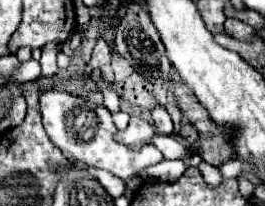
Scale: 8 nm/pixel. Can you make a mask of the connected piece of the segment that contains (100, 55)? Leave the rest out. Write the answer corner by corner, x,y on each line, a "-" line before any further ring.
98,39
94,51
92,51
92,61
90,65
92,67
98,67
102,71
102,77
106,83
112,83
114,81
114,73
112,73
112,67
110,67
110,47
104,45
104,39

